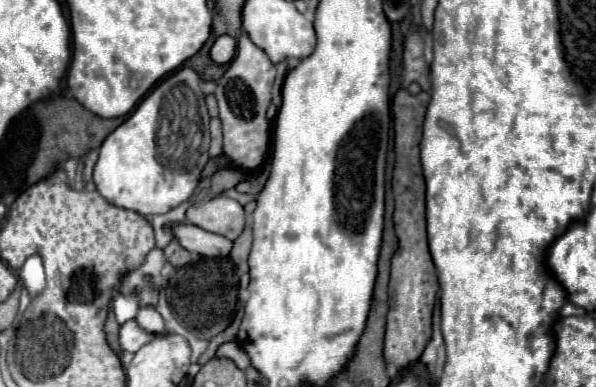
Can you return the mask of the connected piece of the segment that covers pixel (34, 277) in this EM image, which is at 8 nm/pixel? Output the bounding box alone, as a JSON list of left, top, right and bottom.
[19,253,45,297]

